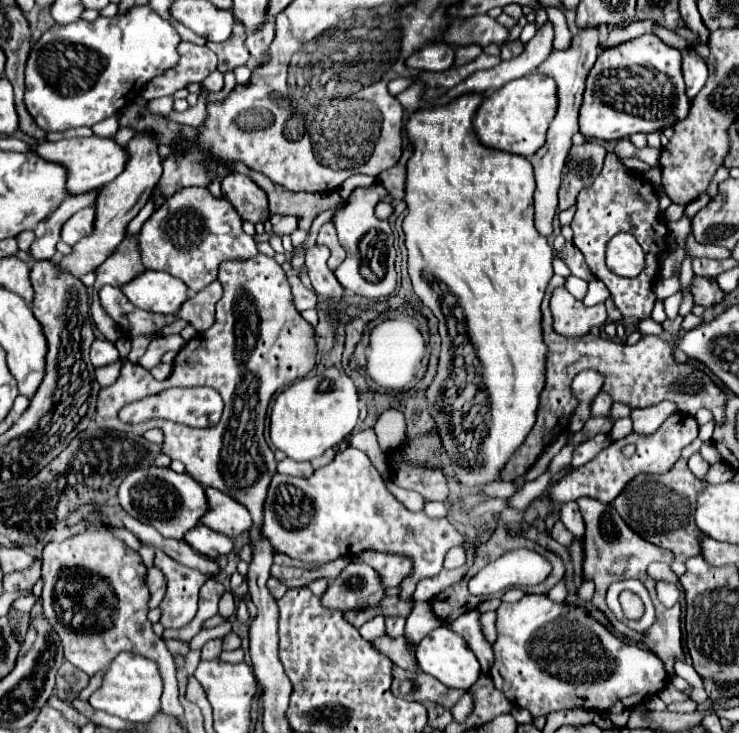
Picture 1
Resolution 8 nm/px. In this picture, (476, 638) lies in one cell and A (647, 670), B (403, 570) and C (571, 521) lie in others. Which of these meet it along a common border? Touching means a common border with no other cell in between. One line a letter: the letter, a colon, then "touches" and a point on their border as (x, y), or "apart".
A: touches (493, 654)
B: apart
C: apart

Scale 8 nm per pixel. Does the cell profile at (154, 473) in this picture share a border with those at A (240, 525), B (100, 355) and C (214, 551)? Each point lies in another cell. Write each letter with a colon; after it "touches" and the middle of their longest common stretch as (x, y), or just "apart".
A: touches (207, 503)
B: apart
C: touches (190, 528)

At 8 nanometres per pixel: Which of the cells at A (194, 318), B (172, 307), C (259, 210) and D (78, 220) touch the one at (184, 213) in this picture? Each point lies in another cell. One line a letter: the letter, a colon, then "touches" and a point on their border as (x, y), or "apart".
A: touches (204, 287)
B: touches (172, 275)
C: touches (233, 207)
D: apart

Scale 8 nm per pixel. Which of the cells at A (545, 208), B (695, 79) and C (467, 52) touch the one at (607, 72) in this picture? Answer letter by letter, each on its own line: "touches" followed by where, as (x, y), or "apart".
A: touches (584, 90)
B: touches (683, 77)
C: apart

